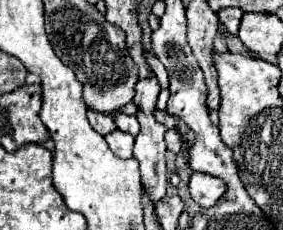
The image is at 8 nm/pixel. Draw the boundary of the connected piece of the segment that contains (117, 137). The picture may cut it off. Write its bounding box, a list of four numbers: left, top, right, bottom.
[106,131,134,159]

